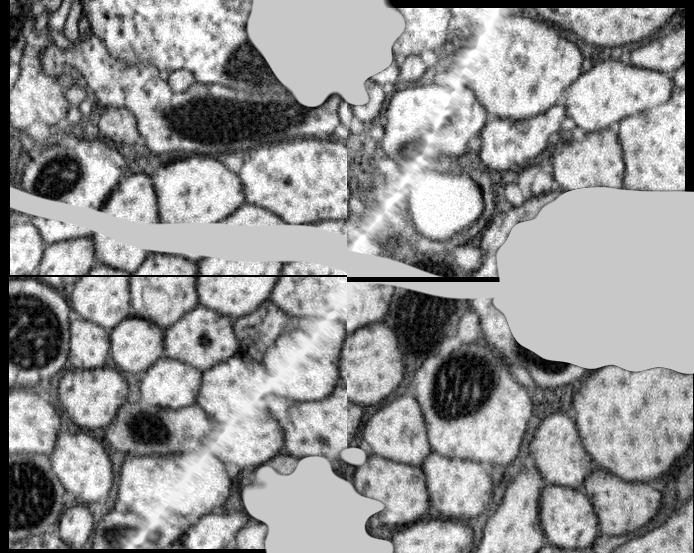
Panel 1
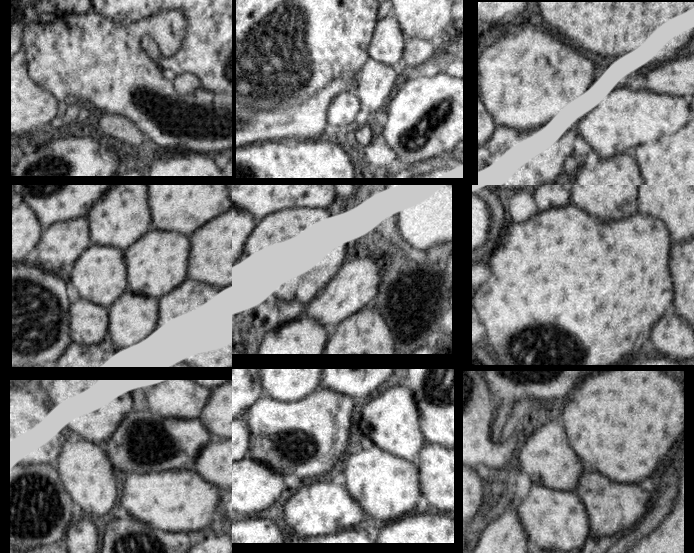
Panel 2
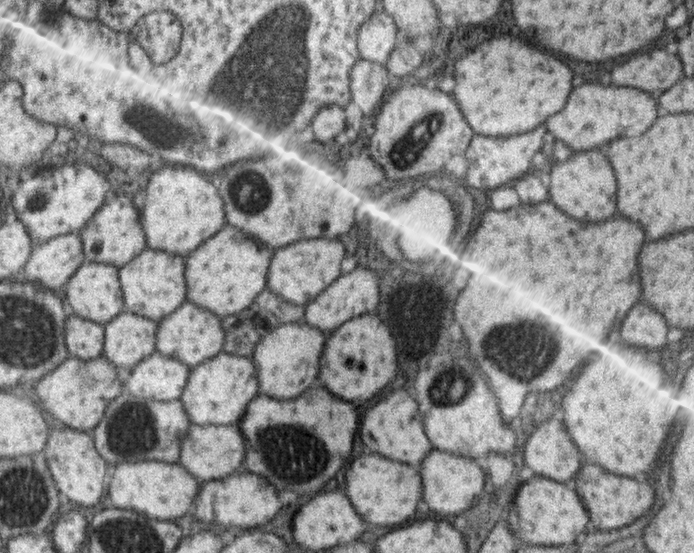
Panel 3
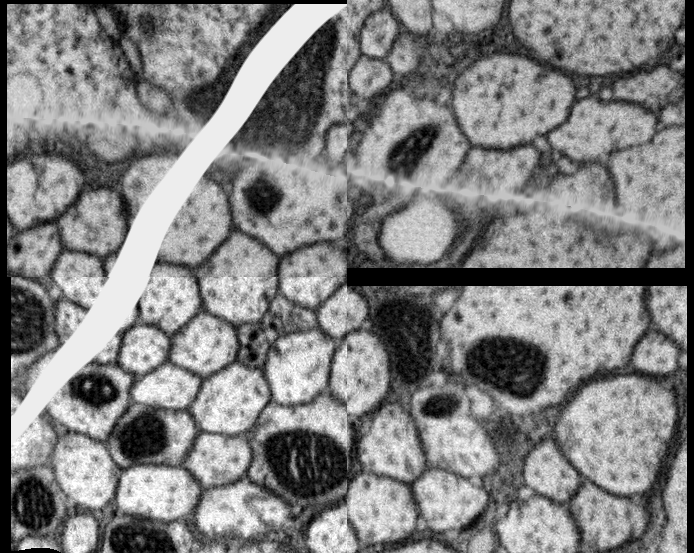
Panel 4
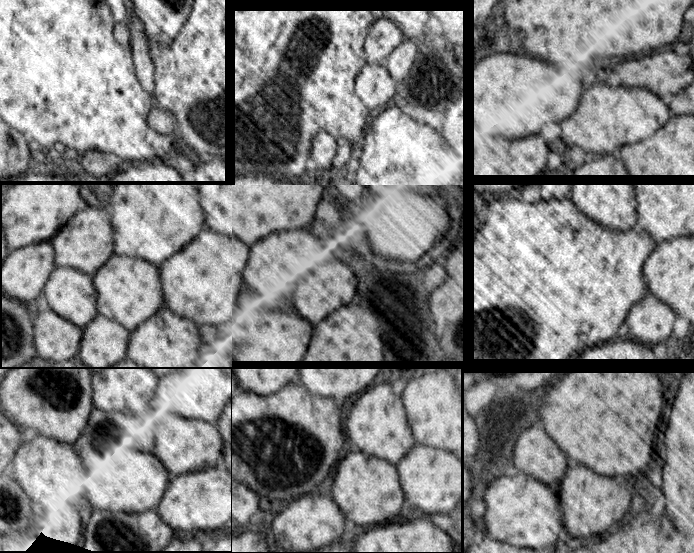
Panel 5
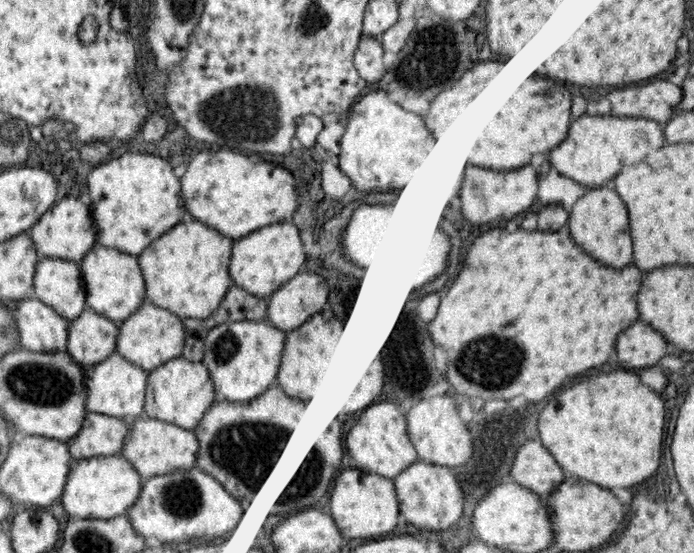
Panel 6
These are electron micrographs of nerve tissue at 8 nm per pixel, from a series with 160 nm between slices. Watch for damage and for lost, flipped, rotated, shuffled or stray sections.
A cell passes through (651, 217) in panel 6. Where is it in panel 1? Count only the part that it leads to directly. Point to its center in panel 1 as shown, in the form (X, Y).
(676, 155)

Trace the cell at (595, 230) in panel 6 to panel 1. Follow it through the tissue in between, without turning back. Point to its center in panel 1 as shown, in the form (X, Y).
(593, 169)

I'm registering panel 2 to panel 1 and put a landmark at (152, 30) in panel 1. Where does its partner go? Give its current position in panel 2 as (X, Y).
(152, 28)

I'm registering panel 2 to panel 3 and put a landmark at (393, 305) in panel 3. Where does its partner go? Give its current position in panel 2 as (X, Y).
(383, 297)

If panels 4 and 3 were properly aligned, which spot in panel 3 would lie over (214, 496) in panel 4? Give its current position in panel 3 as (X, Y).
(197, 494)

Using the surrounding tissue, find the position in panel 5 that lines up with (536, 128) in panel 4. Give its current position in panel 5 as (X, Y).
(553, 110)

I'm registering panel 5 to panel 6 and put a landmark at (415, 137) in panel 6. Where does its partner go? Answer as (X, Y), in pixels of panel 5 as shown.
(426, 160)

